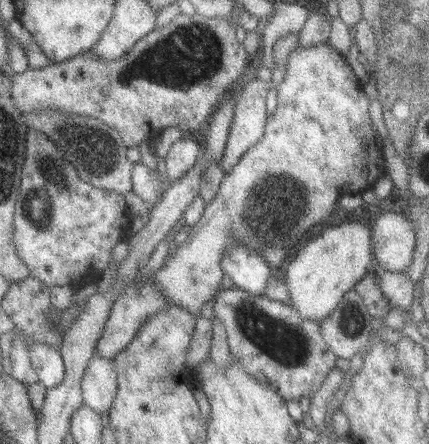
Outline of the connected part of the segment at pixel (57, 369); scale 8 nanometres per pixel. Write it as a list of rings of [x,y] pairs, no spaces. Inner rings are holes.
[[[40,342],[28,345],[29,362],[36,374],[37,382],[45,389],[58,385],[63,378],[63,361],[59,350]]]

